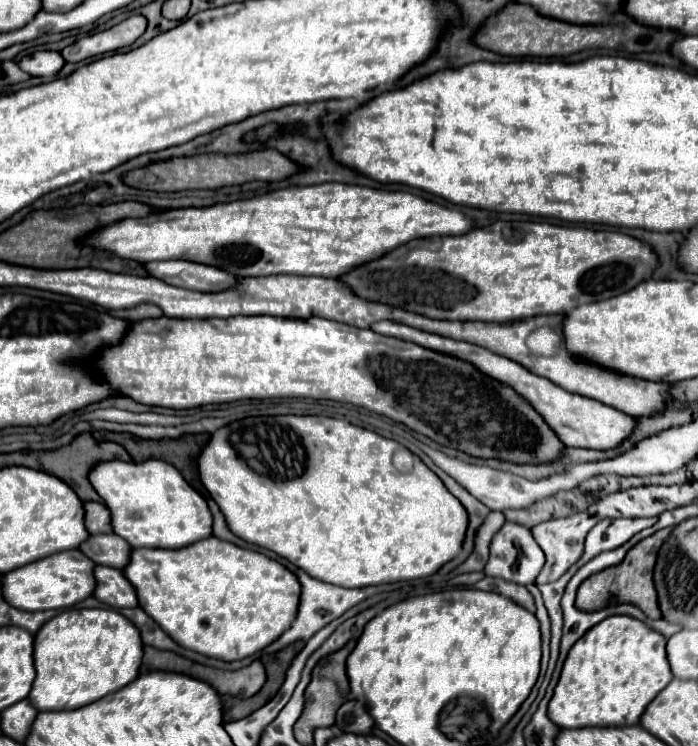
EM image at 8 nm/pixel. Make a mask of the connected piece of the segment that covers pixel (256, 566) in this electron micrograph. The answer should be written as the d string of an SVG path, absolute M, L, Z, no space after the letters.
M206 537L182 549L150 549L130 551L130 563L122 569L134 589L138 589L138 605L182 647L222 661L236 661L270 645L290 625L298 611L298 581L280 563L262 553L236 547L218 537Z

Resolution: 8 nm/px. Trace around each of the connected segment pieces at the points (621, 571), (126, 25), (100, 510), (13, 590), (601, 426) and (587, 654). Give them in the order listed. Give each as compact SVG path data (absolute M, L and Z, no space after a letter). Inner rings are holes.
M672 527L656 531L654 535L642 539L638 545L634 545L630 549L630 553L626 553L622 563L618 563L616 567L604 569L602 573L594 573L594 577L586 579L578 587L576 607L582 611L598 611L598 609L604 609L604 607L614 605L614 603L632 603L632 605L640 607L650 619L660 619L662 613L658 609L658 595L654 589L652 575L654 575L654 563L658 557L658 549L670 537L670 533L672 533Z
M132 15L106 31L100 31L96 35L84 37L84 39L68 45L66 49L62 49L62 57L68 63L78 63L78 61L84 61L94 55L102 55L108 51L128 47L144 33L144 29L146 29L146 19L142 15Z
M84 501L86 509L86 529L90 535L98 533L112 533L110 529L110 511L96 501Z
M68 549L66 553L54 553L54 557L44 557L30 565L12 569L2 575L2 595L4 601L22 611L46 611L46 609L66 609L74 603L92 595L94 589L94 563L84 557L78 549Z
M378 321L370 329L374 333L386 335L386 337L404 339L404 341L422 345L426 349L432 349L432 351L438 351L438 353L444 353L444 355L450 355L450 357L470 361L474 367L478 367L478 371L486 373L486 377L494 377L494 381L502 381L502 385L510 385L510 389L514 389L520 397L526 397L526 401L530 401L530 405L534 405L534 409L538 409L538 413L542 413L544 421L550 425L550 429L554 429L554 433L558 433L560 441L566 447L612 449L612 447L620 445L632 433L632 429L636 425L634 417L630 417L626 413L620 413L618 409L612 409L608 405L602 405L594 399L574 395L574 393L554 385L552 381L530 373L528 369L524 369L516 361L510 361L508 357L492 353L490 349L484 349L480 345L474 345L474 343L468 343L468 341L456 341L456 339L442 337L442 335L436 335L436 333L428 333L428 331L422 331L422 329L404 325L404 323L396 323L396 321Z
M612 615L586 631L586 637L570 649L548 703L548 717L562 729L636 725L646 705L672 677L666 661L666 637L634 617Z

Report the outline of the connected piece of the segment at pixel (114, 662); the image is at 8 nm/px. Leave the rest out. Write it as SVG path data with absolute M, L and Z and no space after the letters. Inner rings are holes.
M68 609L34 635L36 679L28 695L38 711L76 709L114 693L138 677L142 639L134 623L112 609Z

